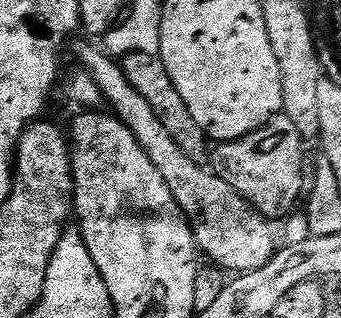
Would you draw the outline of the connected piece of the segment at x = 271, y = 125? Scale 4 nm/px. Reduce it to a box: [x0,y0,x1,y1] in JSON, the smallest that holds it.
[212,114,304,220]

